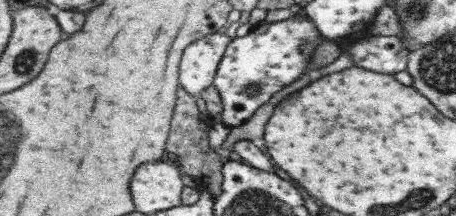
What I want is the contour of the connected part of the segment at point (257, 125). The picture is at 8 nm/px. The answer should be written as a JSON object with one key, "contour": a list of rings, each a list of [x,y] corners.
{"contour":[[[307,74],[285,86],[274,93],[267,103],[258,107],[253,115],[243,124],[229,128],[226,139],[222,142],[220,149],[230,152],[237,141],[252,141],[263,136],[264,125],[272,114],[274,105],[286,95],[295,92],[310,82]]]}

